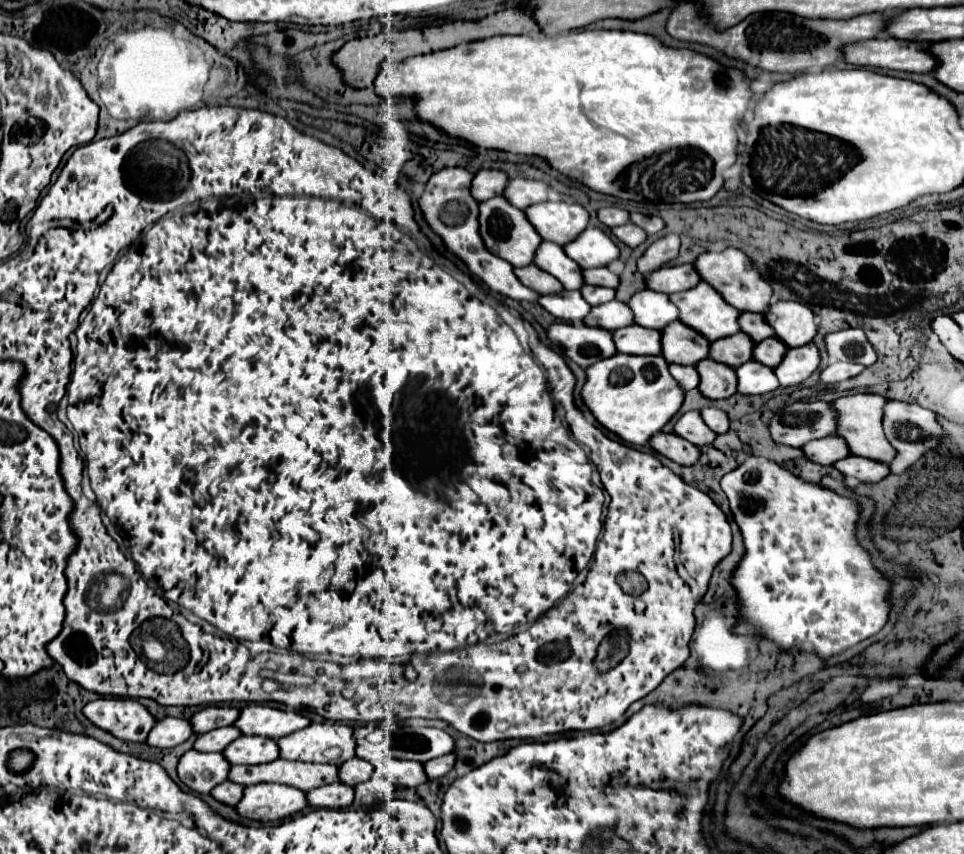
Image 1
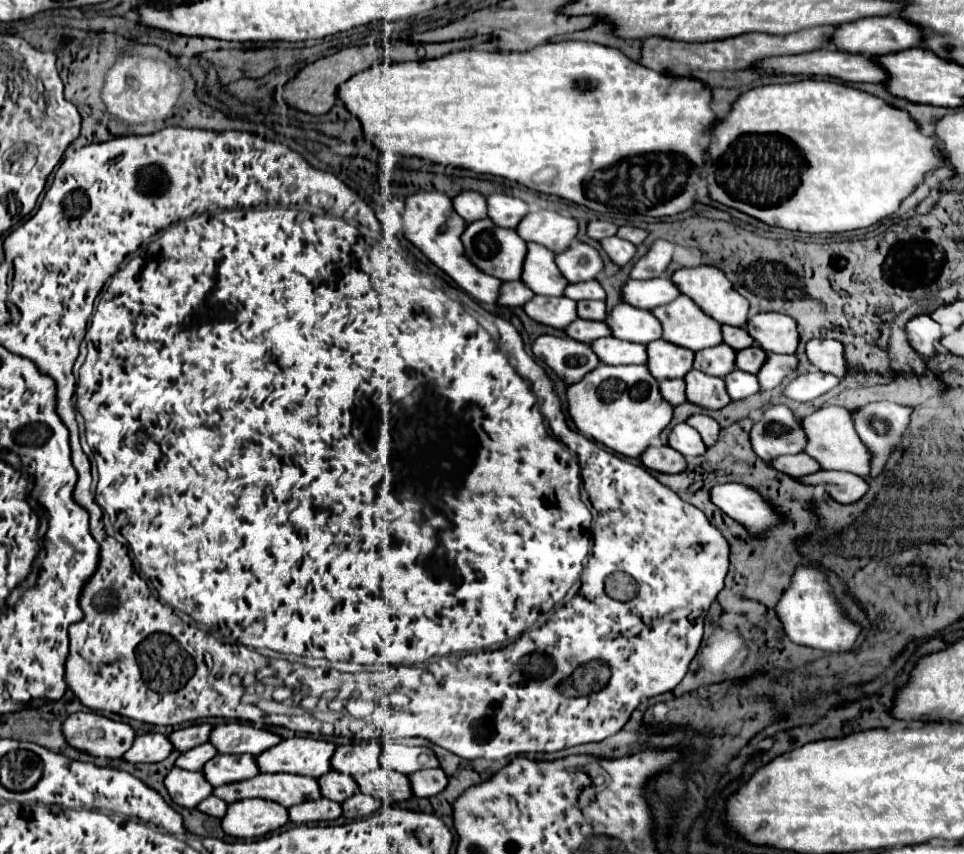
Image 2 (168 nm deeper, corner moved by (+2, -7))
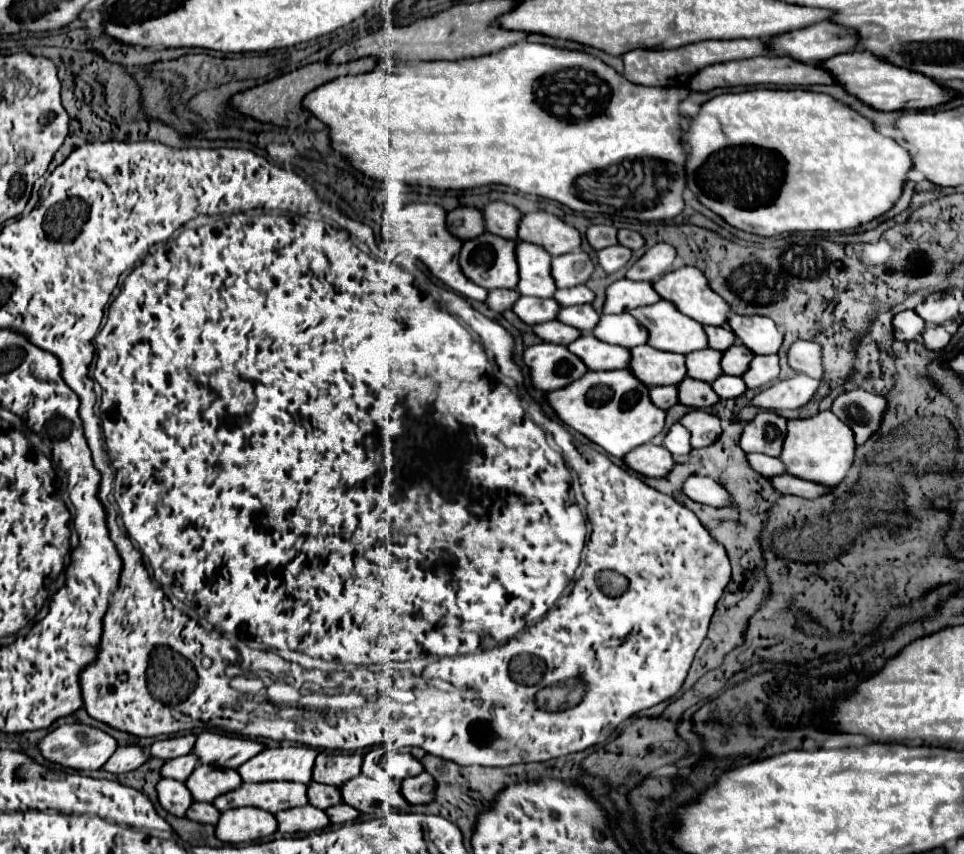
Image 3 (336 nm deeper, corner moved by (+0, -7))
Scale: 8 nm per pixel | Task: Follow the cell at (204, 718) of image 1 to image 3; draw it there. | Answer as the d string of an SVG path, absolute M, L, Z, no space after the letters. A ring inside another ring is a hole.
M173 736L173 738L167 738L167 740L157 740L151 748L149 748L149 754L153 758L161 758L161 760L171 760L171 758L177 758L177 756L185 756L193 750L193 744L195 744L195 736Z

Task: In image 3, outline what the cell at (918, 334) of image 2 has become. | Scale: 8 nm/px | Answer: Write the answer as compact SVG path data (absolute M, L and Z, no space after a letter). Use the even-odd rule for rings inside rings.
M905 310L893 316L895 340L919 340L919 334L923 332L923 328L925 328L925 322L913 310Z

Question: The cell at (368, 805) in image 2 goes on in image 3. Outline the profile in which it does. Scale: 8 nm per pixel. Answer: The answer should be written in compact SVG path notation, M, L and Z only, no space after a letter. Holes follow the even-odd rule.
M337 804L337 806L331 806L331 808L327 808L325 810L325 814L329 816L329 820L331 820L331 824L345 824L345 822L353 822L353 820L357 820L357 816L359 816L359 812L355 810L355 808L351 808L351 806L347 806L347 804Z

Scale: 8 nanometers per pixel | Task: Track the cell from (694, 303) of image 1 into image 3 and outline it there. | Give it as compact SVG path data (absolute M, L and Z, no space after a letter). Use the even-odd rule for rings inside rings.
M659 300L651 306L633 308L629 314L647 328L647 344L657 350L689 354L707 348L707 336L703 334L703 326L687 318L685 314L679 314L679 310L671 306L671 302Z

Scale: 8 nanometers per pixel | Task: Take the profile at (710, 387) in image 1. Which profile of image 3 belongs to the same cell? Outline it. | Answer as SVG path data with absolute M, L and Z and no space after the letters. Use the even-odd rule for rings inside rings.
M685 378L683 382L677 384L677 396L679 396L679 404L691 408L707 408L719 400L719 396L711 390L707 382L699 382L693 378Z

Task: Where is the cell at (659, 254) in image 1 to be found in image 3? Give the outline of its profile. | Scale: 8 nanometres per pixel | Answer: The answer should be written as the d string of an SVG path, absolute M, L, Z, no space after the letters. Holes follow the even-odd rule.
M655 244L651 246L629 270L627 278L637 282L657 282L663 274L671 272L671 264L675 260L675 248L669 244Z

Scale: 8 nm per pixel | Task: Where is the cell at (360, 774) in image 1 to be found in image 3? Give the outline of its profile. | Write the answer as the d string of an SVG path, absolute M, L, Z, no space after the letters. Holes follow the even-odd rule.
M317 782L307 784L307 800L311 806L319 810L327 810L329 806L339 804L339 790L335 786L323 786Z

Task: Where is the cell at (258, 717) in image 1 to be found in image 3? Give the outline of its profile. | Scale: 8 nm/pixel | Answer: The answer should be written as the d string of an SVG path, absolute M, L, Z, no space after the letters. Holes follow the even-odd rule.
M201 732L193 746L193 752L201 764L211 764L219 768L239 768L261 750L263 746L257 740L223 736L215 732Z

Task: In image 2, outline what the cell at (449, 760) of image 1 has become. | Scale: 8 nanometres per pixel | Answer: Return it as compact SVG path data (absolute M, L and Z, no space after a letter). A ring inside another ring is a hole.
M441 768L417 770L417 772L409 774L409 780L411 780L411 786L413 786L413 794L421 796L421 798L435 796L447 786L447 776Z

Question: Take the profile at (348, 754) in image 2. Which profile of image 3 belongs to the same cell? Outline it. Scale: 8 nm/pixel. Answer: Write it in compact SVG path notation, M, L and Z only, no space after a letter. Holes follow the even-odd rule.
M319 752L313 766L313 782L341 786L361 774L363 756L359 752Z

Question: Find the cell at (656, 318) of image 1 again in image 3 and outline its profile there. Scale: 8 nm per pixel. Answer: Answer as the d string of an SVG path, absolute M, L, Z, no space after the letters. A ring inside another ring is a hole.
M627 312L609 316L603 314L593 330L593 336L623 348L633 348L647 342L647 330L643 330L643 326L639 326L639 322L635 322L635 318L631 318Z

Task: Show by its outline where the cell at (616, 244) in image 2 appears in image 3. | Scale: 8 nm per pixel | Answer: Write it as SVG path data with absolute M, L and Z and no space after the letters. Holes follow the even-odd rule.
M609 246L609 248L603 248L597 252L597 260L599 260L599 266L607 272L607 274L613 274L617 270L621 270L631 258L631 250L627 250L625 246Z

